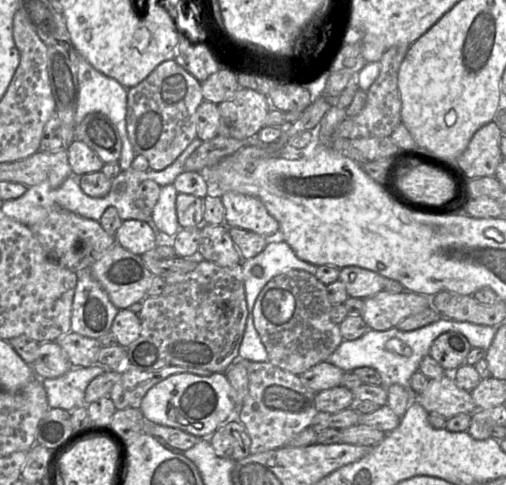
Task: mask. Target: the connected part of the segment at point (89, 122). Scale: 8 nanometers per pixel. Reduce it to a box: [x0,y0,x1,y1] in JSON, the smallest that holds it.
[74,112,122,164]

